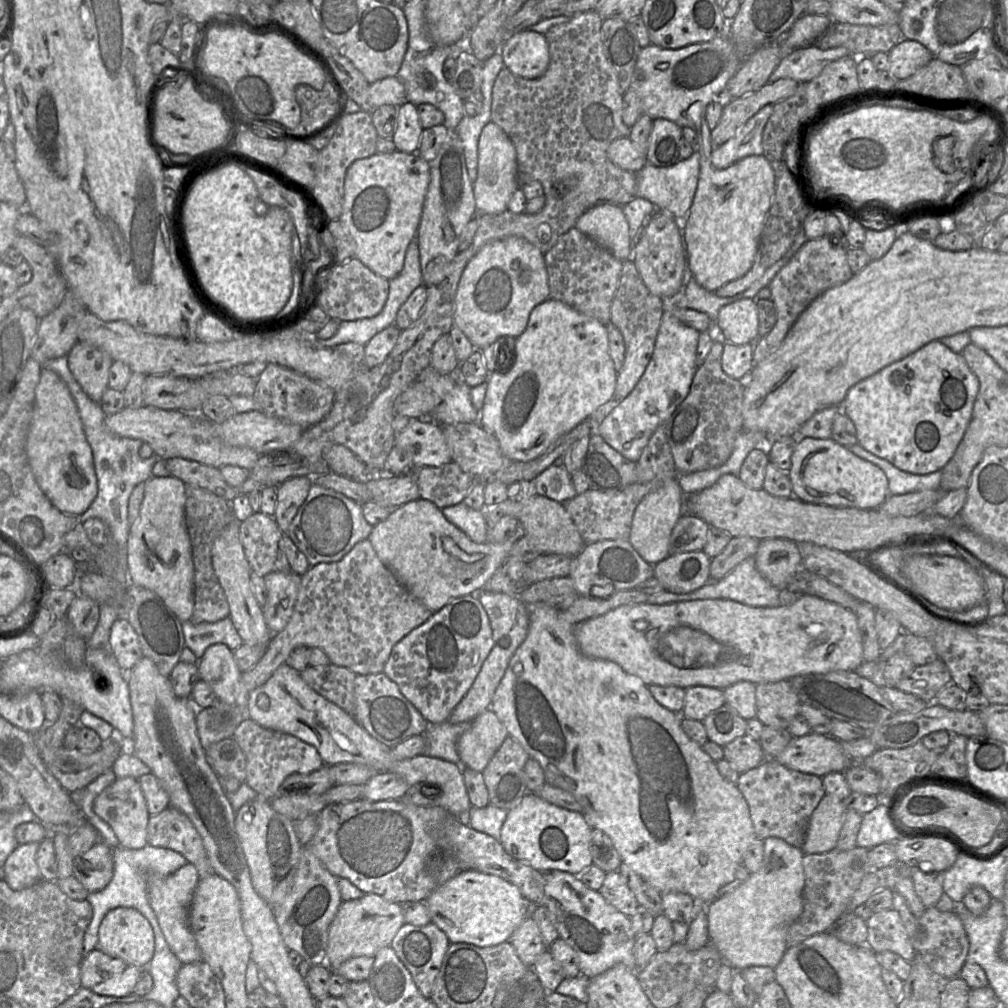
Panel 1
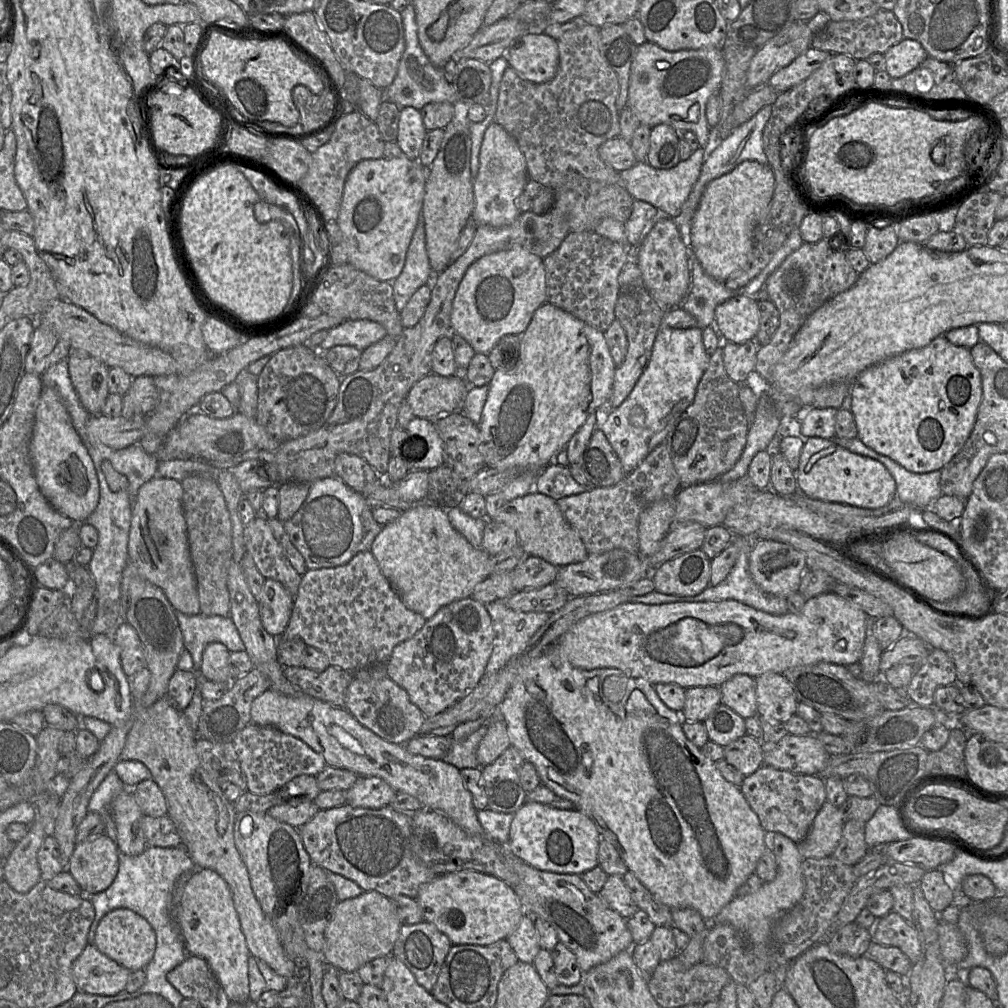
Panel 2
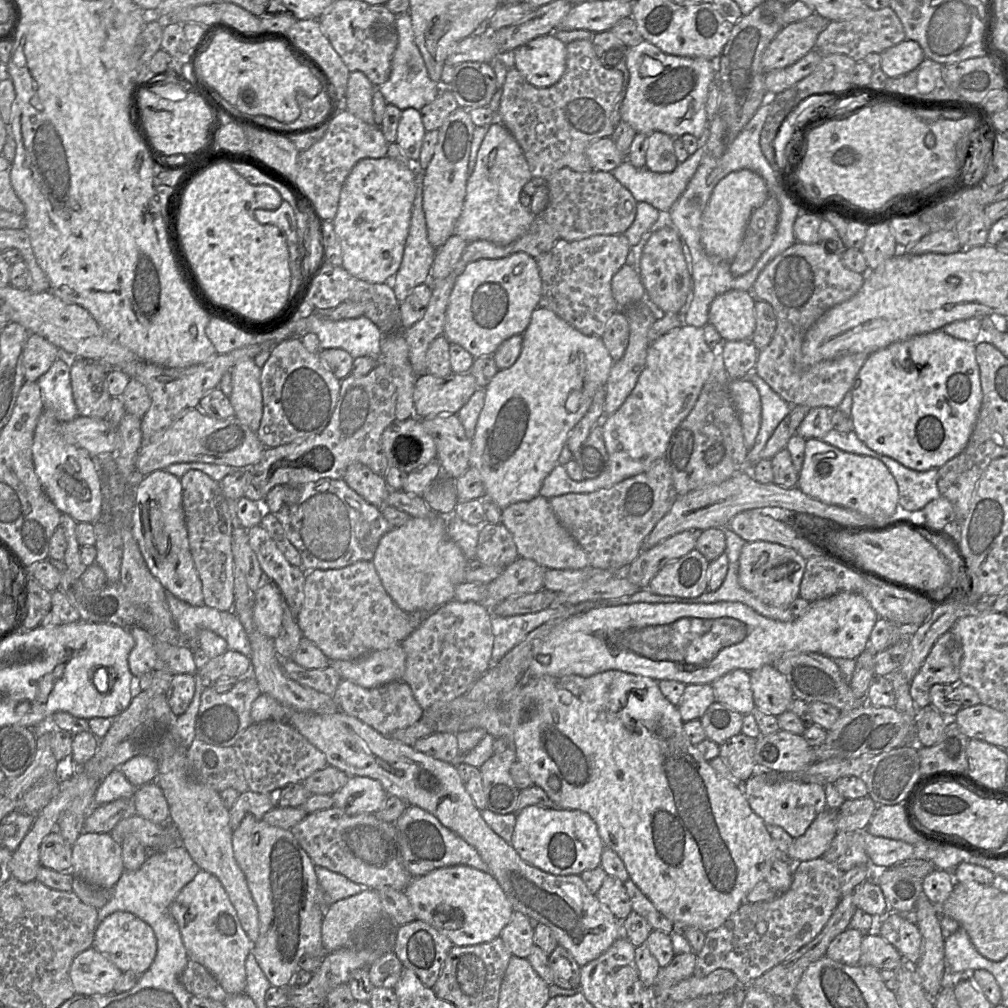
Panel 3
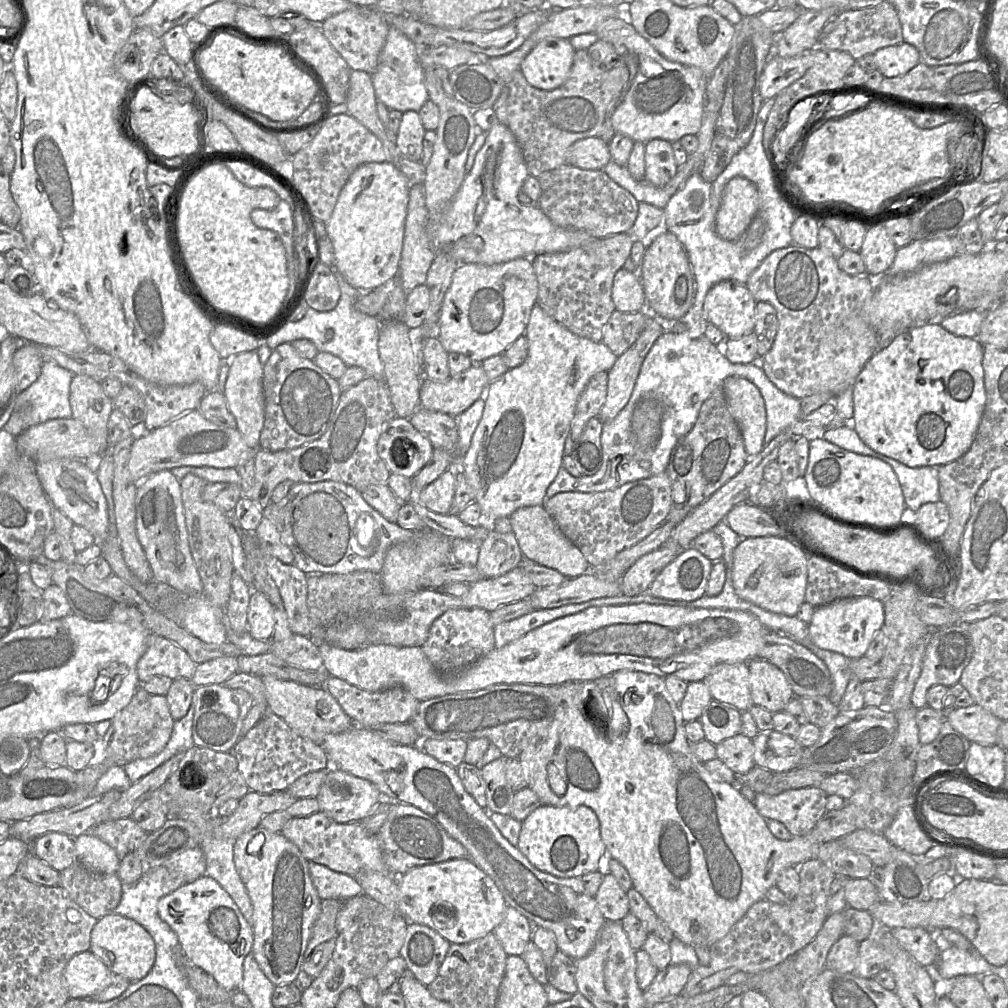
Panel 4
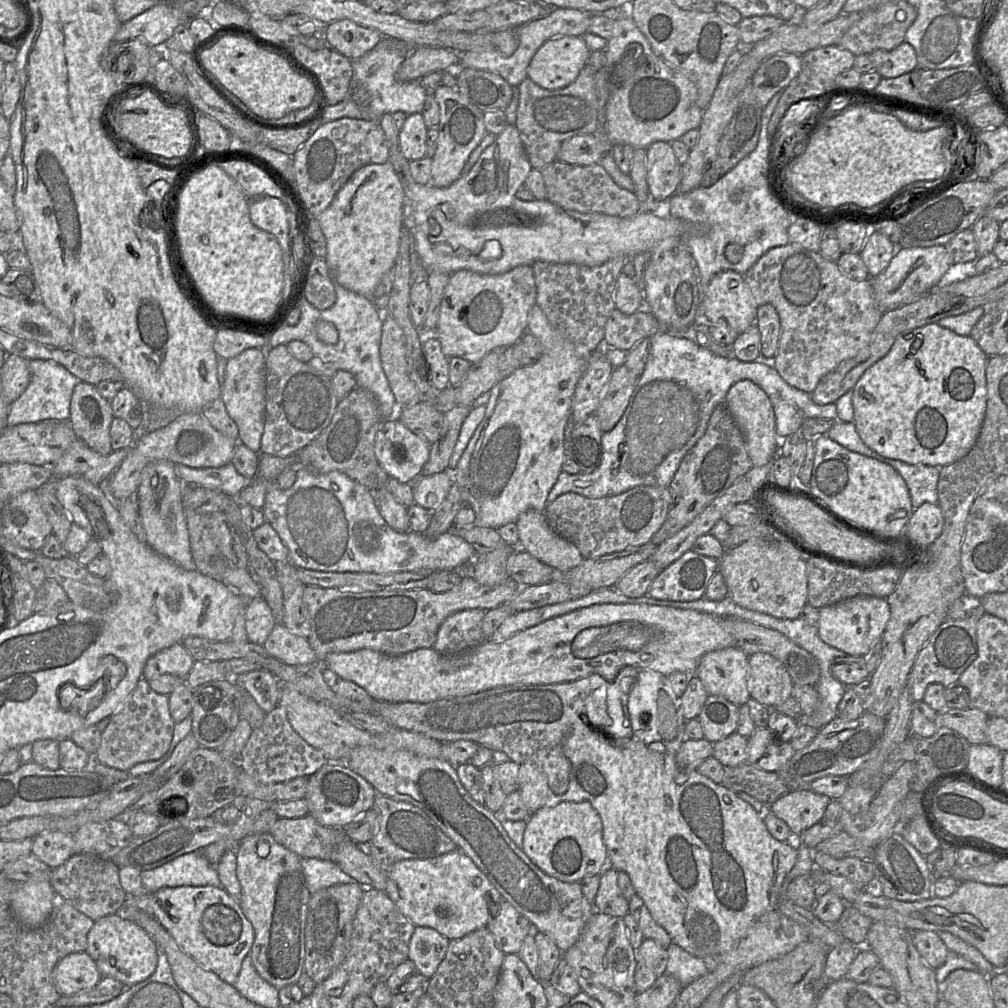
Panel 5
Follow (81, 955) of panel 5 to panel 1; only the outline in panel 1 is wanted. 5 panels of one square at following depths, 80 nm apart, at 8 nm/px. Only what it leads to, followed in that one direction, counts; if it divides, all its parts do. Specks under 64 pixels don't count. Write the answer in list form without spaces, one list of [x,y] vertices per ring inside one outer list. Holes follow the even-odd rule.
[[[95,948],[81,961],[81,987],[104,996],[128,996],[133,994],[143,969]]]

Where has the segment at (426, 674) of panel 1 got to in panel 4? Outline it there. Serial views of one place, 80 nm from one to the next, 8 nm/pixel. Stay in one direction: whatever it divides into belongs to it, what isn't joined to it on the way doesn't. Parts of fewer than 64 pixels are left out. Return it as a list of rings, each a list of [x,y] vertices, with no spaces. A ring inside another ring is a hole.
[[[455,608],[447,610],[432,623],[427,640],[421,649],[433,668],[446,677],[456,675],[474,664],[495,649],[494,644],[494,626],[488,611],[481,608]]]

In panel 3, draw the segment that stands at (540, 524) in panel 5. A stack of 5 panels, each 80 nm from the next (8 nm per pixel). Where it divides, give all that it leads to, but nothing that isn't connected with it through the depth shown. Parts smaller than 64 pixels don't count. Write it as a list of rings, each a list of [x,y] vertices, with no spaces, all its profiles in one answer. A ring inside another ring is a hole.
[[[541,495],[530,501],[511,504],[501,512],[502,524],[512,533],[519,557],[531,559],[546,569],[584,569],[588,567],[588,556],[578,542],[560,524],[550,501]]]

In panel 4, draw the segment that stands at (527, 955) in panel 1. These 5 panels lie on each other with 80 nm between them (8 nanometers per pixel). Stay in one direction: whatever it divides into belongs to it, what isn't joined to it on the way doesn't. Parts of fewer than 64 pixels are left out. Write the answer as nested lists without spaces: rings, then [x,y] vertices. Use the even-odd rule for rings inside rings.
[[[508,906],[502,922],[493,930],[493,934],[507,955],[521,956],[531,940],[532,931],[529,920],[516,909]]]

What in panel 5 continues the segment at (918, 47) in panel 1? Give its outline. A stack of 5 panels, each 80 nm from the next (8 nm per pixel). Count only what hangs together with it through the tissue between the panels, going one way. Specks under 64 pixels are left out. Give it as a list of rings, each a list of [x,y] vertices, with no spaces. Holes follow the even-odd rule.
[[[903,41],[892,50],[877,49],[869,58],[882,78],[895,78],[909,73],[918,66],[916,52],[911,44]]]

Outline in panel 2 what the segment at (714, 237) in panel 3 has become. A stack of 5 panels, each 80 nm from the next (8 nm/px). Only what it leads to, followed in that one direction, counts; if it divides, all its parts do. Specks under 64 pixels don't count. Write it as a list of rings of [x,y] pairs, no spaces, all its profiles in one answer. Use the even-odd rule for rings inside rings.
[[[753,160],[740,163],[706,186],[689,228],[689,246],[707,275],[724,283],[733,272],[745,269],[754,230],[768,212],[774,188],[772,168]]]

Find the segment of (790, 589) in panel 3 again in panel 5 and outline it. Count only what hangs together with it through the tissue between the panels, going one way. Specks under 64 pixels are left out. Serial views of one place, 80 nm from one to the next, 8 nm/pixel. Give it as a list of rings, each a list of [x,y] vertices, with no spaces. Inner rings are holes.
[[[750,539],[734,548],[726,549],[719,560],[728,596],[739,606],[781,619],[799,618],[807,604],[807,558],[788,541]]]

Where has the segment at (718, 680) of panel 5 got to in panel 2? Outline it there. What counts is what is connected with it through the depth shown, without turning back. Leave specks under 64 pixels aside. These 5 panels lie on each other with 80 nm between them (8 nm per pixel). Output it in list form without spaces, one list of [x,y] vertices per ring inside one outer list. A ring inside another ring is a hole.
[[[736,674],[719,686],[721,703],[744,719],[758,716],[755,679],[745,674]]]

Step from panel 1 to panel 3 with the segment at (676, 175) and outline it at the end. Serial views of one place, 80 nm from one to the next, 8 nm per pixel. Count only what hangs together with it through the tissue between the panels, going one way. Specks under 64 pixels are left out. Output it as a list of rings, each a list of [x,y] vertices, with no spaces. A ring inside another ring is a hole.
[[[704,141],[696,152],[690,155],[684,162],[678,163],[677,167],[669,173],[657,173],[646,167],[636,168],[627,160],[611,171],[611,174],[633,195],[637,202],[646,202],[667,215],[672,205],[686,189],[689,181],[696,172],[705,154]]]

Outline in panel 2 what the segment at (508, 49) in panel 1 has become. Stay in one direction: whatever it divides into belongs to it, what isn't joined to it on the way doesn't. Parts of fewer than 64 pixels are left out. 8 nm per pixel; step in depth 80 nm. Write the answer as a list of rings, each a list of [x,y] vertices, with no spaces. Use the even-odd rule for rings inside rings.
[[[527,33],[518,37],[503,56],[506,56],[509,67],[534,83],[552,80],[559,66],[557,40],[544,33]]]

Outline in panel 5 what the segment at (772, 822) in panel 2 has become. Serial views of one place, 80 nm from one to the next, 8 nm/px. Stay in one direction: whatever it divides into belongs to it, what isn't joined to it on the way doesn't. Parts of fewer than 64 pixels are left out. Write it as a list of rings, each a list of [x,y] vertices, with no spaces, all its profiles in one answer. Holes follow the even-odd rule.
[[[803,787],[790,790],[768,806],[775,816],[789,827],[792,838],[799,837],[806,829],[819,822],[831,798]]]

